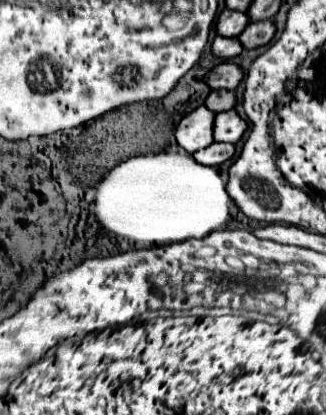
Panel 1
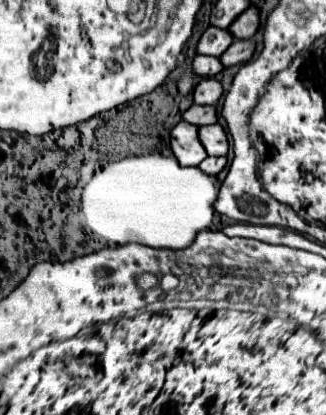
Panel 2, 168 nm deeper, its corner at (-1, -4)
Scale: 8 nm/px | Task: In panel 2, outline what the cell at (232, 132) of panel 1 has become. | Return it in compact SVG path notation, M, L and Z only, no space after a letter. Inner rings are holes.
M220 124L202 126L198 134L210 156L226 156L228 154L228 136Z

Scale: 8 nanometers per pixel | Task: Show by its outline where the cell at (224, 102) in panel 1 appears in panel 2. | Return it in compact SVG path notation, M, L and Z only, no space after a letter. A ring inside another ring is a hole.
M190 106L182 118L186 118L190 124L196 124L196 126L206 126L206 124L214 124L218 122L218 112L216 112L216 106Z

